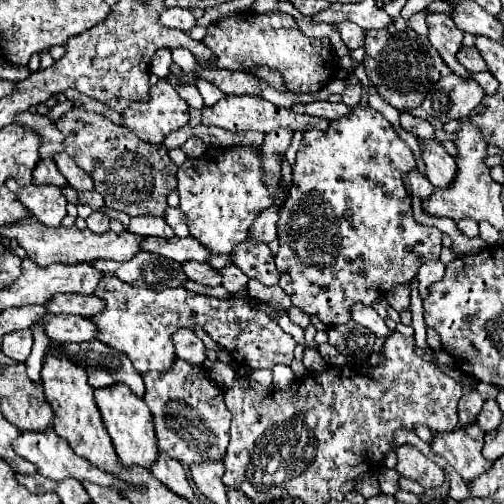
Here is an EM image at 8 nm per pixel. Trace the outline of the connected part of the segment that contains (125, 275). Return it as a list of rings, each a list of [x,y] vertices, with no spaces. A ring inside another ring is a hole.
[[[141,251],[137,259],[129,259],[125,263],[101,259],[93,263],[93,267],[97,267],[103,273],[111,273],[133,287],[147,287],[151,291],[183,287],[189,281],[183,273],[183,263],[165,259],[149,251]]]

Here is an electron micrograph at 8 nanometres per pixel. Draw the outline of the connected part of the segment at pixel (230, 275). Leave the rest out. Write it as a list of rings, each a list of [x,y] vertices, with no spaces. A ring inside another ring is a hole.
[[[231,265],[231,267],[225,267],[221,269],[221,275],[225,275],[225,283],[223,287],[231,293],[239,293],[239,291],[245,291],[247,289],[247,281],[249,277],[237,267],[237,265]]]

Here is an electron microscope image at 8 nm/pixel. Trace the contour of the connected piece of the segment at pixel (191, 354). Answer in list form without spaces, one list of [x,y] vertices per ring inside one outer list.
[[[189,329],[177,331],[177,335],[173,335],[173,343],[175,343],[175,351],[177,351],[179,359],[185,359],[199,367],[205,363],[207,347],[193,331],[189,331]]]

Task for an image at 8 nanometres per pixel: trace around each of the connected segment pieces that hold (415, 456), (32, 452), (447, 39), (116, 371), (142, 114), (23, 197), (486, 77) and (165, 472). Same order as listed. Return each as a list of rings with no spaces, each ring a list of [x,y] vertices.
[[[401,445],[397,449],[397,467],[401,477],[417,481],[425,489],[441,487],[445,481],[443,469],[427,459],[421,451],[417,451],[413,445]]]
[[[53,429],[43,431],[43,433],[31,433],[31,431],[21,433],[17,437],[17,441],[15,441],[15,451],[17,451],[17,455],[25,457],[27,461],[35,463],[37,469],[39,469],[39,473],[43,477],[49,477],[49,479],[55,479],[55,481],[63,481],[63,479],[77,479],[81,483],[89,481],[89,483],[97,483],[97,485],[121,491],[121,493],[125,493],[125,491],[139,491],[141,489],[141,487],[133,487],[133,485],[117,479],[115,475],[111,475],[111,473],[107,473],[107,471],[91,465],[87,459],[83,459],[79,455],[75,455],[71,451],[71,447],[65,443],[65,439],[61,439],[59,435],[55,435]]]
[[[429,13],[427,23],[429,23],[429,41],[433,43],[433,47],[441,53],[445,63],[453,67],[453,73],[465,75],[467,71],[461,69],[459,61],[455,59],[457,51],[463,47],[463,31],[457,29],[453,19],[449,19],[443,13]]]
[[[93,341],[93,343],[63,343],[63,351],[73,363],[81,365],[89,373],[89,383],[93,387],[109,387],[115,383],[125,383],[131,391],[143,399],[145,383],[141,373],[131,365],[131,361],[115,351],[113,347]]]
[[[159,79],[156,85],[149,91],[149,101],[133,101],[127,109],[121,111],[123,123],[129,131],[133,131],[139,139],[151,143],[151,145],[163,145],[169,133],[185,127],[189,123],[189,105],[177,95],[177,91],[165,79]]]
[[[9,179],[7,189],[17,195],[17,199],[47,227],[59,227],[61,219],[67,215],[67,199],[59,187],[53,185],[29,185],[19,187]]]
[[[485,71],[485,73],[475,73],[475,75],[471,75],[471,77],[483,87],[483,91],[485,91],[487,95],[495,93],[497,87],[499,87],[499,81],[497,81],[489,71]]]
[[[159,455],[155,467],[151,469],[151,473],[163,483],[167,485],[175,495],[181,495],[183,499],[195,503],[197,495],[193,491],[193,487],[187,481],[185,469],[181,463],[177,463],[175,459],[169,459],[169,455]]]

